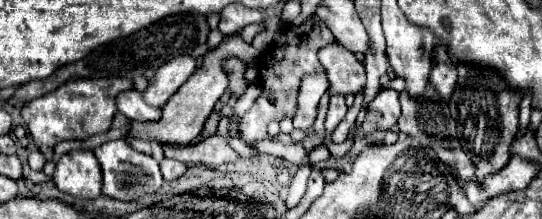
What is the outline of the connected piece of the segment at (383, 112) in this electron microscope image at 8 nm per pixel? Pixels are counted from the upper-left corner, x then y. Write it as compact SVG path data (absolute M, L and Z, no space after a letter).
M394 90L380 92L366 108L366 116L364 116L364 122L362 122L362 132L364 134L386 132L398 122L398 118L400 118L398 92L394 92Z

